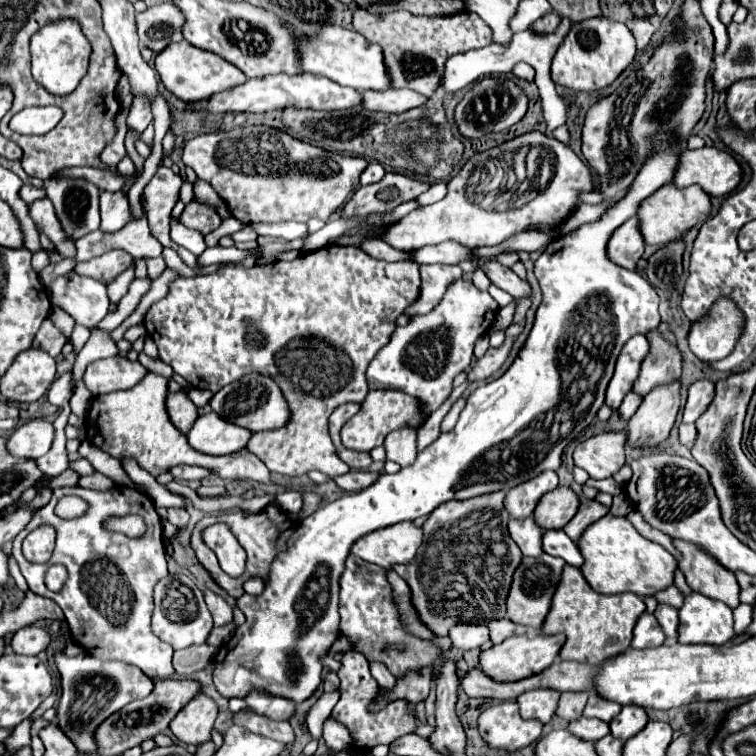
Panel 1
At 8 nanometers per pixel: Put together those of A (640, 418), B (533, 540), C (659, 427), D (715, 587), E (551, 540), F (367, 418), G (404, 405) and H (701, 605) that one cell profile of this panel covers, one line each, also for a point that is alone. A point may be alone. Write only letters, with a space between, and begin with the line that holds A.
A C
B
D
E
F G
H

